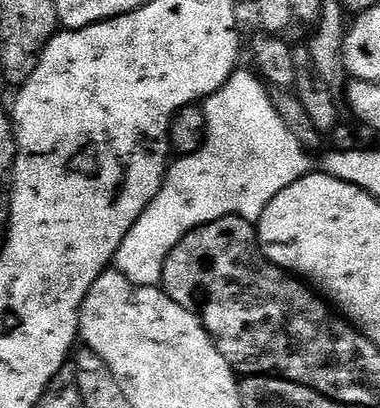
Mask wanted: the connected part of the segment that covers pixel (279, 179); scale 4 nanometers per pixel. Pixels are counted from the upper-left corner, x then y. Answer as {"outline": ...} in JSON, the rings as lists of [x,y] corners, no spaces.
{"outline":[[[245,68],[235,70],[215,94],[205,99],[204,109],[206,141],[195,154],[179,157],[169,163],[160,192],[156,192],[140,220],[132,224],[128,236],[124,236],[118,249],[116,269],[137,286],[158,286],[161,283],[164,264],[172,248],[176,248],[176,244],[180,244],[188,232],[212,220],[227,218],[229,214],[257,223],[264,208],[268,208],[268,204],[272,204],[272,200],[276,200],[276,196],[280,196],[288,184],[300,180],[303,174],[311,173],[311,155],[299,144],[296,136],[288,132],[288,124],[284,124],[280,112],[275,108],[271,91],[257,73],[249,74]]]}

